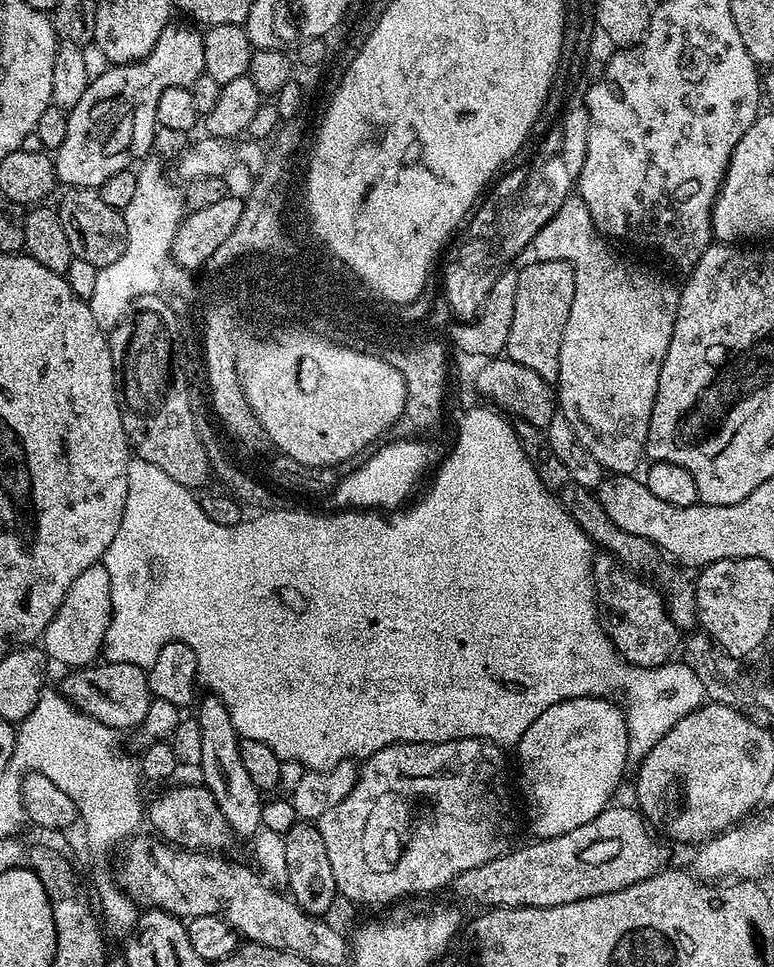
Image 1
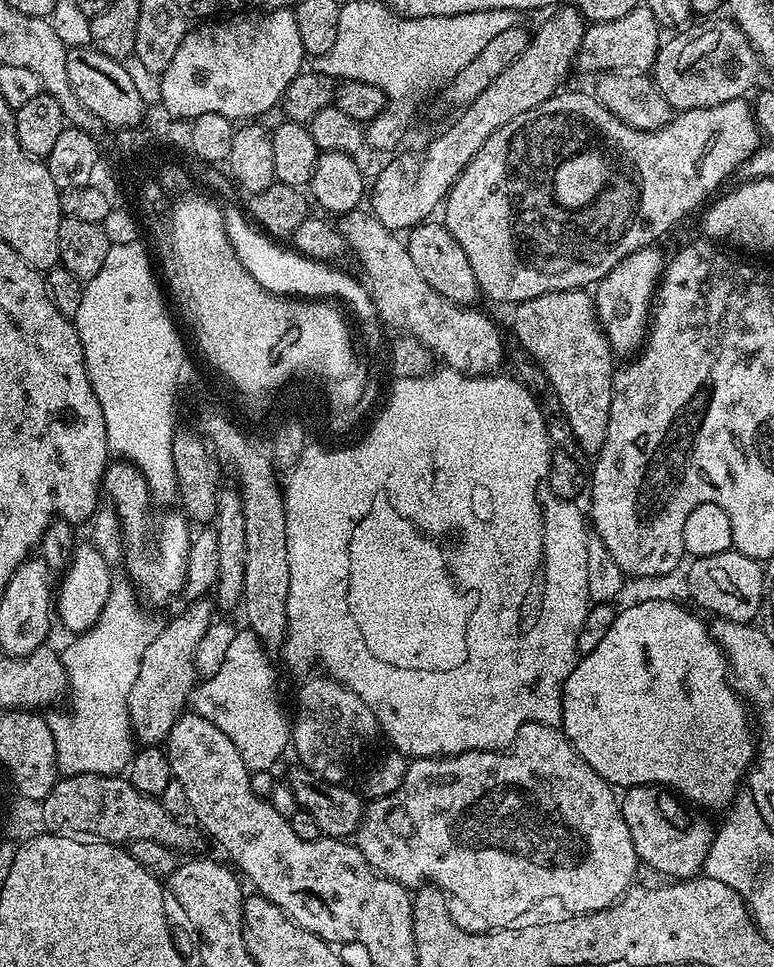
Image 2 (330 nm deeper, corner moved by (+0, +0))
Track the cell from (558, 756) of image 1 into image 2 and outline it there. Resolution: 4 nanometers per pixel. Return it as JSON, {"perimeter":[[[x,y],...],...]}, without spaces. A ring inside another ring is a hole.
{"perimeter":[[[606,630],[606,638],[594,646],[594,650],[583,653],[577,659],[574,670],[564,683],[562,702],[562,731],[576,747],[579,754],[598,775],[613,786],[635,786],[655,784],[675,790],[685,801],[693,800],[704,808],[727,809],[736,796],[742,781],[747,777],[754,763],[754,732],[748,729],[750,712],[729,676],[728,661],[716,639],[709,632],[611,632]]]}

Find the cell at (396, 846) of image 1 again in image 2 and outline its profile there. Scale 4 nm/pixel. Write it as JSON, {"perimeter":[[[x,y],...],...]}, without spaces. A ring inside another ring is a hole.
{"perimeter":[[[524,724],[520,727],[520,732],[515,738],[514,749],[516,752],[508,750],[489,750],[487,752],[460,752],[457,756],[425,756],[423,758],[416,758],[407,765],[405,770],[405,777],[402,778],[401,785],[398,786],[393,793],[386,794],[384,797],[378,797],[373,799],[371,803],[364,809],[364,817],[360,819],[360,826],[356,829],[354,837],[354,843],[359,848],[361,854],[366,858],[366,862],[373,868],[374,871],[380,873],[388,880],[393,880],[399,884],[403,884],[405,888],[409,890],[415,890],[427,883],[436,885],[437,888],[448,893],[451,897],[455,896],[465,904],[472,912],[477,912],[482,919],[485,920],[485,925],[488,926],[508,926],[512,921],[519,919],[522,914],[523,908],[533,903],[533,901],[546,898],[547,900],[556,901],[558,898],[566,898],[569,909],[577,914],[583,914],[585,912],[597,912],[603,908],[609,908],[611,904],[615,904],[629,888],[633,887],[634,881],[632,880],[636,876],[636,868],[638,869],[638,861],[636,858],[636,851],[634,850],[634,842],[630,838],[630,829],[626,827],[626,818],[622,818],[622,810],[620,809],[620,802],[618,799],[618,792],[613,785],[609,784],[607,780],[603,780],[595,770],[592,769],[584,759],[576,753],[576,747],[572,744],[572,741],[564,735],[563,731],[559,727],[551,724]]]}

